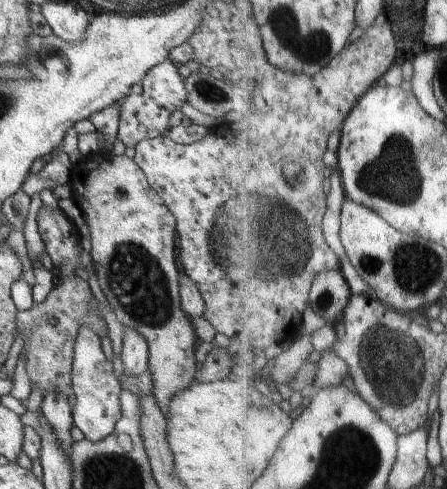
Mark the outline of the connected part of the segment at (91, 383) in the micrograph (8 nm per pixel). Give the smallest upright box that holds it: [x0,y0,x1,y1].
[71,326,122,443]

